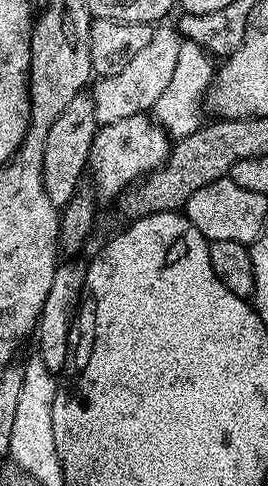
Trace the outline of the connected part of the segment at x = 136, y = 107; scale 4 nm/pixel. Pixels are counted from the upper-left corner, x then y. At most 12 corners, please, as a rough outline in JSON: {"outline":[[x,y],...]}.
{"outline":[[158,24],[151,43],[92,82],[98,126],[148,114],[171,83],[182,40]]}

